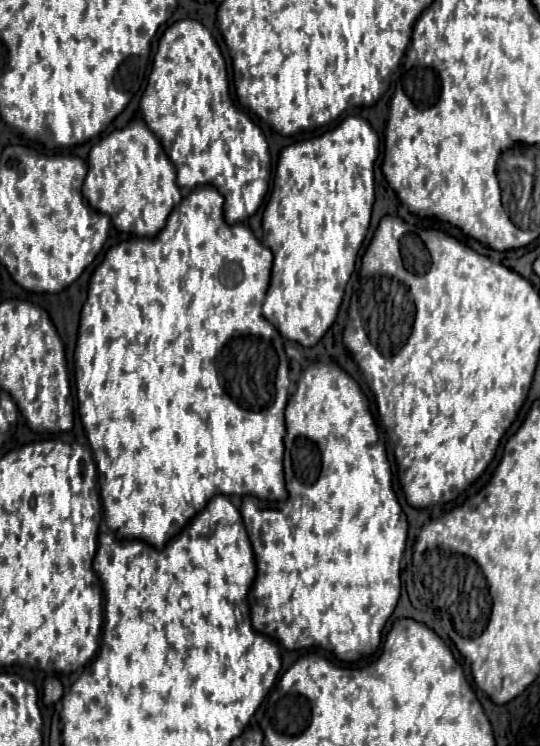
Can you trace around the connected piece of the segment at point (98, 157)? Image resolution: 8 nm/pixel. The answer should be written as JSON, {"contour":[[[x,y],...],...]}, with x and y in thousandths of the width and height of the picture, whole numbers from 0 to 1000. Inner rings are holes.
{"contour":[[[244,161],[233,172],[204,177],[170,196],[156,265],[170,279],[200,287],[207,300],[233,314],[263,319],[304,303],[304,292],[311,292],[337,260],[326,247],[326,225],[267,161]]]}

